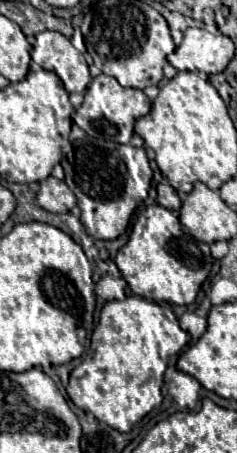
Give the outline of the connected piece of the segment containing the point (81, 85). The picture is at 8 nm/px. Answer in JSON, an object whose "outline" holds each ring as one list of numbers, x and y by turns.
{"outline":[[40,32,32,48,32,60,44,70,56,72,70,94,84,94,92,80,84,56,60,32]]}

